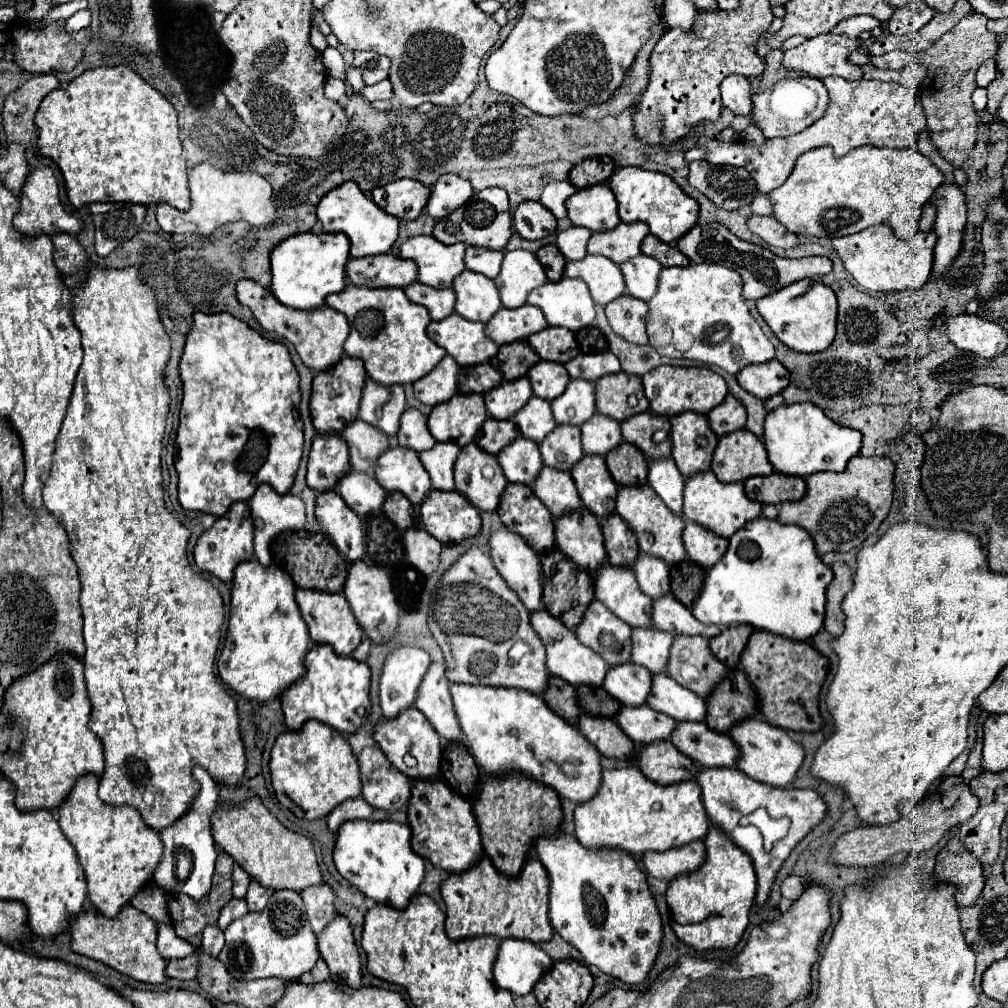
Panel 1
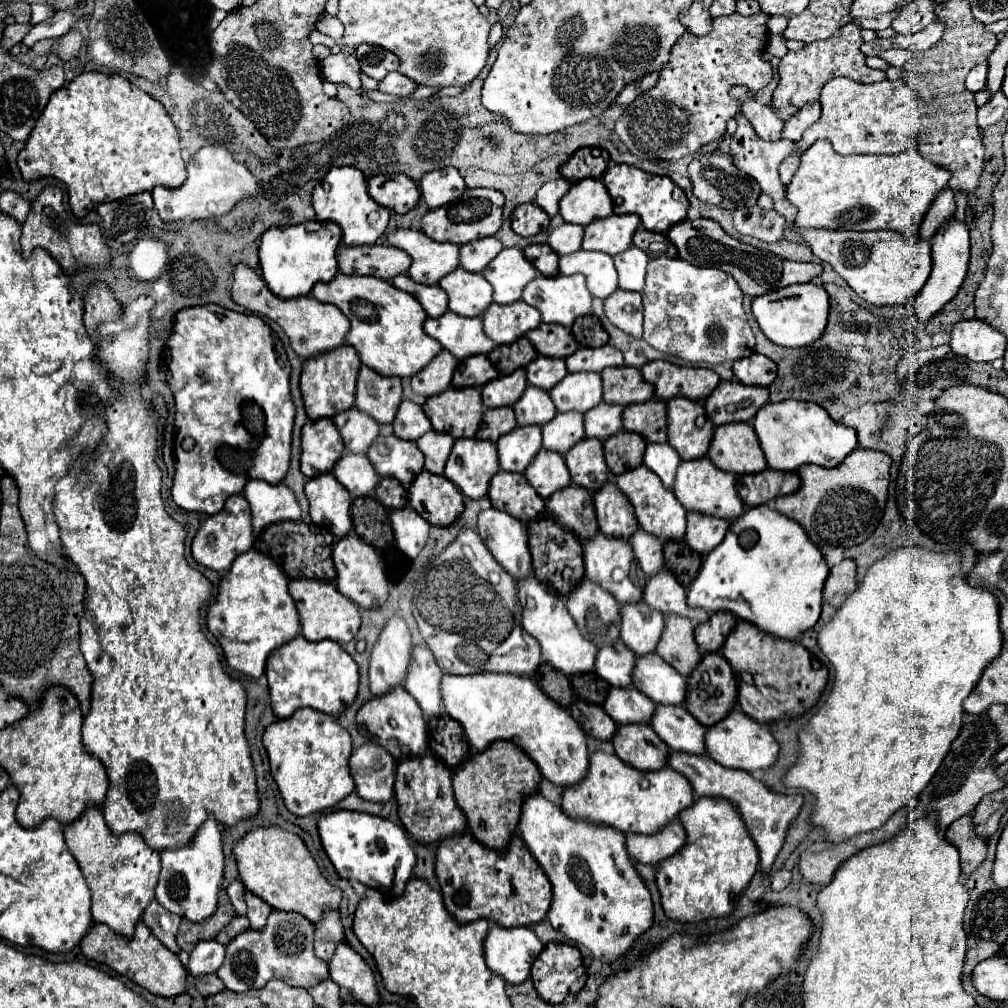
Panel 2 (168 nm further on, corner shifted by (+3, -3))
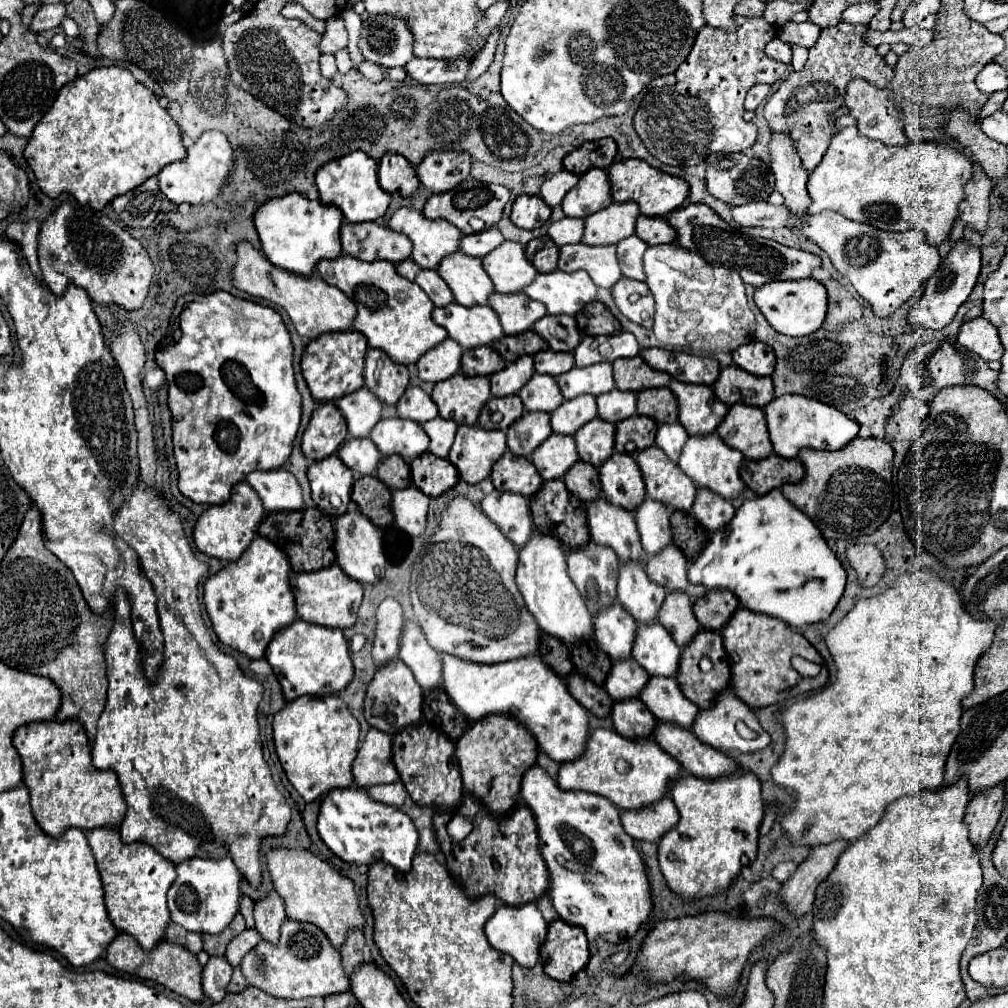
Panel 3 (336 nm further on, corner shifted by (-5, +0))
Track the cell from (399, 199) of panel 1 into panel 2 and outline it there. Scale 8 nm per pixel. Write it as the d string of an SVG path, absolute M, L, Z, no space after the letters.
M405 174L373 176L367 182L367 188L369 188L369 194L375 198L375 202L379 202L381 206L397 214L405 214L411 208L415 208L421 198L417 184Z

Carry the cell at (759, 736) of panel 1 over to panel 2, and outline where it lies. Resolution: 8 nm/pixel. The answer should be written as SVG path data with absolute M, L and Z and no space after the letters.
M739 706L729 710L727 718L717 722L717 726L707 728L705 732L705 750L707 756L715 762L719 762L725 768L739 768L745 772L759 772L769 768L779 754L779 746L775 738L771 736L767 724L761 724L753 718L749 718Z

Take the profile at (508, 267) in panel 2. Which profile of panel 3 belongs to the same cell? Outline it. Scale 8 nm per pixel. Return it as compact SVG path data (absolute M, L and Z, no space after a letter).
M505 241L483 257L483 269L491 277L497 293L519 293L537 275L537 269L525 255L525 247Z

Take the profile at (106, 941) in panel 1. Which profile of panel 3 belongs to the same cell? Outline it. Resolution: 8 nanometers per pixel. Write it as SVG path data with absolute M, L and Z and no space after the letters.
M119 933L117 939L113 939L113 943L109 943L107 947L107 955L105 955L107 963L113 965L119 971L137 975L141 979L151 979L155 983L161 983L163 987L175 991L177 995L183 995L191 1001L201 1001L203 999L203 989L201 989L201 965L197 961L197 957L193 953L189 953L185 947L181 945L173 945L169 941L161 941L153 947L153 951L145 953L139 943L127 935L127 933Z

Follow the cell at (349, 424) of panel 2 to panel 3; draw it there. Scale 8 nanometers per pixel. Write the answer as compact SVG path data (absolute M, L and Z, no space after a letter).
M367 387L337 399L335 405L345 417L349 435L353 439L369 437L371 429L381 421L381 401Z

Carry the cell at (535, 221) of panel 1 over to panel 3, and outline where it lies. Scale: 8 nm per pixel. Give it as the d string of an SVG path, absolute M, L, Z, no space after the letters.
M521 195L513 203L511 221L521 229L537 229L551 217L551 207L537 195Z

